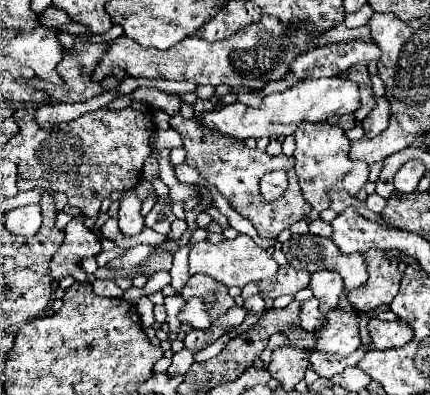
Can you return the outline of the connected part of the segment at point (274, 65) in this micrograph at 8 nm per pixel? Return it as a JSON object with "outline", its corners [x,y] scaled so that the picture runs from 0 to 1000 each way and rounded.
{"outline":[[[612,41],[602,56],[556,76],[551,86],[509,101],[509,106],[481,106],[463,91],[444,91],[421,101],[412,116],[393,127],[360,127],[323,116],[314,101],[281,91],[258,116],[253,132],[244,132],[240,152],[216,182],[216,203],[249,197],[267,172],[286,172],[300,192],[314,197],[379,197],[379,203],[435,203],[449,213],[528,213],[528,218],[560,218],[579,228],[602,228],[621,208],[653,203],[672,177],[677,157],[709,137],[719,122],[742,116],[742,101],[751,86],[723,86],[728,76],[714,71],[714,61],[658,61],[640,41]]]}

